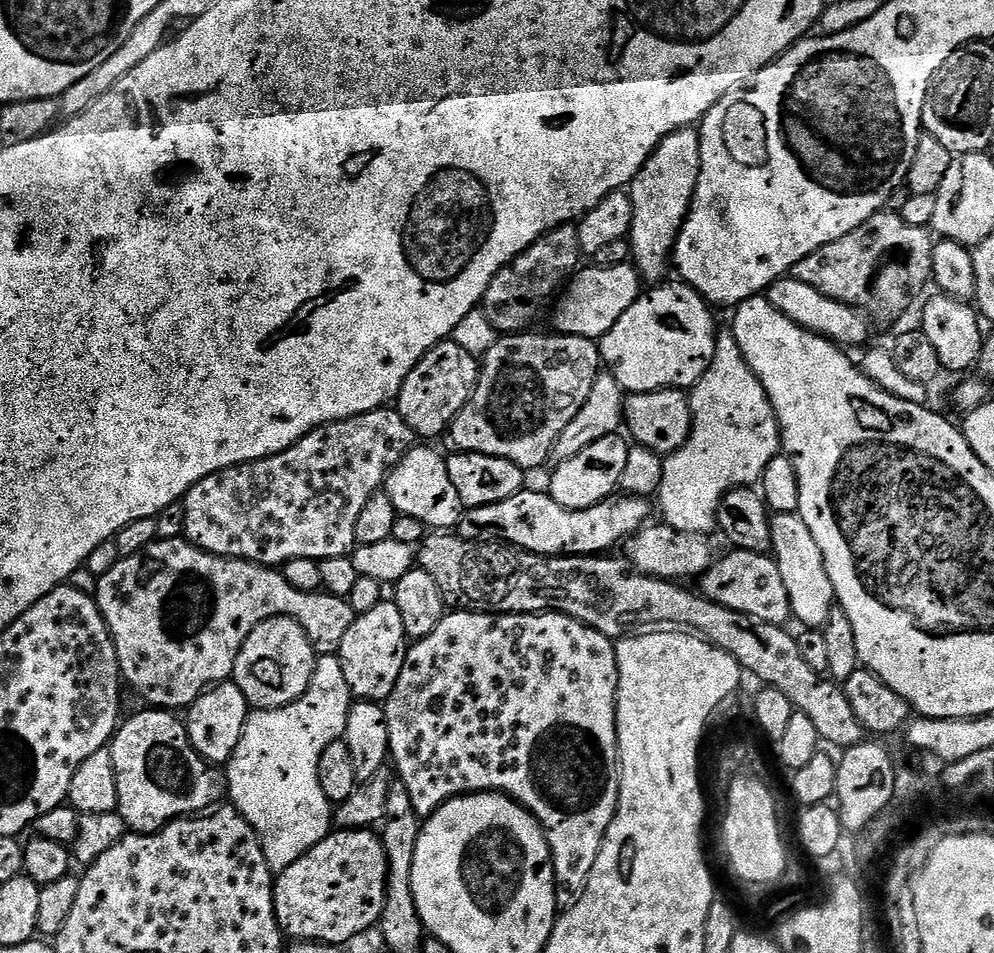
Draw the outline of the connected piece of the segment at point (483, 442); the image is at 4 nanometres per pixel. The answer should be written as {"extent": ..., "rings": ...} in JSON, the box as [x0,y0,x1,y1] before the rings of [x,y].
{"extent":[446,330,602,470],"rings":[[[529,330],[523,334],[504,334],[482,358],[480,377],[471,400],[452,420],[446,433],[446,441],[453,453],[477,452],[506,458],[525,470],[540,468],[549,463],[552,447],[558,442],[562,430],[582,410],[590,390],[602,375],[600,346],[597,341],[577,336],[535,336]]]}

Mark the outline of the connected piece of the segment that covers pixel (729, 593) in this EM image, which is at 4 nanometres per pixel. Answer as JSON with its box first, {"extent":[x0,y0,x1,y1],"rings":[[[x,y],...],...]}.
{"extent":[698,548,793,625],"rings":[[[741,548],[728,550],[724,557],[709,566],[707,572],[699,577],[698,588],[708,600],[718,602],[735,612],[750,614],[762,622],[787,625],[793,619],[790,594],[775,559],[763,552],[747,552]]]}

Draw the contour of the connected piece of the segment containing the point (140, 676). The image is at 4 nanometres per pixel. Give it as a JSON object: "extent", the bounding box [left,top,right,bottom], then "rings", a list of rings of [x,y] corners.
{"extent":[94,538,358,710],"rings":[[[187,538],[178,540],[157,539],[156,543],[151,544],[146,551],[121,558],[105,576],[101,576],[97,579],[94,599],[112,635],[112,641],[116,647],[116,653],[118,654],[120,674],[123,683],[127,685],[127,687],[129,684],[129,686],[148,703],[145,705],[151,706],[156,710],[187,710],[189,706],[191,706],[205,690],[212,687],[213,684],[223,684],[231,681],[236,659],[242,650],[242,646],[246,642],[246,638],[250,634],[250,630],[254,630],[254,626],[258,626],[270,618],[274,618],[275,616],[289,616],[306,634],[306,638],[312,644],[312,648],[316,652],[317,657],[321,657],[335,656],[339,653],[340,647],[342,646],[342,638],[346,638],[346,634],[350,631],[350,626],[355,622],[358,615],[357,612],[348,605],[348,601],[345,597],[331,596],[331,594],[323,590],[318,592],[294,590],[294,586],[290,586],[284,582],[283,571],[277,570],[275,567],[265,566],[263,564],[252,564],[249,560],[230,560],[226,556],[215,556],[209,552],[203,552],[203,550],[196,547],[196,545],[189,542]]]}

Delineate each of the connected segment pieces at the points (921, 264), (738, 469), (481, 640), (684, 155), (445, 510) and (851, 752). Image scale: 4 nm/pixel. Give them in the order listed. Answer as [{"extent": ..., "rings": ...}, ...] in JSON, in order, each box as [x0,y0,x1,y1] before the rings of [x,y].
[{"extent":[794,210,934,320],"rings":[[[881,210],[871,216],[865,224],[850,230],[842,238],[814,250],[794,269],[795,279],[814,286],[818,294],[836,300],[839,304],[848,304],[851,308],[863,310],[877,316],[880,320],[896,320],[908,308],[908,303],[923,290],[929,287],[932,279],[932,246],[934,236],[928,228],[910,226],[899,214]]]},{"extent":[658,330,781,534],"rings":[[[728,330],[717,331],[714,358],[706,374],[702,374],[699,382],[691,388],[688,404],[692,407],[692,429],[687,442],[664,460],[658,512],[664,515],[661,516],[663,523],[674,530],[708,534],[711,528],[717,527],[716,514],[720,511],[724,495],[736,488],[759,485],[771,460],[781,455],[780,427],[762,382],[758,382],[746,358],[742,358],[742,350],[738,350],[738,342]]]},{"extent":[383,611,620,909],"rings":[[[449,611],[434,626],[426,638],[415,641],[409,647],[402,674],[398,674],[396,688],[383,705],[388,727],[388,750],[391,763],[396,763],[398,778],[410,790],[410,802],[421,818],[427,818],[446,801],[469,792],[503,792],[505,796],[520,801],[520,804],[536,817],[548,839],[552,851],[552,865],[556,871],[556,903],[561,909],[572,908],[586,890],[590,870],[598,862],[598,850],[606,838],[606,830],[616,817],[620,801],[620,745],[616,743],[616,691],[618,690],[618,662],[616,644],[606,634],[598,634],[590,626],[560,612],[494,612]]]},{"extent":[630,127,702,285],"rings":[[[695,127],[679,128],[654,149],[650,158],[642,166],[642,170],[632,179],[630,195],[634,206],[634,222],[630,233],[632,246],[630,260],[636,271],[639,272],[641,281],[649,285],[659,285],[667,277],[664,275],[667,274],[668,268],[670,272],[670,261],[676,251],[676,240],[680,237],[684,219],[688,217],[688,209],[692,206],[692,195],[696,189],[701,166],[702,150],[700,149],[699,131]]]},{"extent":[386,446,462,530],"rings":[[[413,446],[388,473],[386,491],[397,513],[416,518],[428,530],[452,530],[459,525],[462,505],[454,482],[450,482],[448,461],[432,448]]]},{"extent":[835,739,897,833],"rings":[[[865,739],[863,744],[843,749],[836,766],[835,803],[840,813],[840,824],[845,833],[863,833],[873,820],[883,817],[889,811],[889,804],[895,794],[897,766],[892,765],[892,756],[875,739]]]}]

